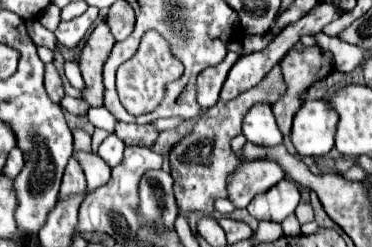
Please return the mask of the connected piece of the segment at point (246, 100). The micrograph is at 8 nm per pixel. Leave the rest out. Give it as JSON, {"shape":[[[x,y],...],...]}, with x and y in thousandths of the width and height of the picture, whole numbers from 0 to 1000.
{"shape":[[[739,259],[734,283],[675,364],[642,381],[637,397],[616,405],[610,421],[583,413],[573,437],[551,445],[540,486],[530,494],[524,526],[487,567],[487,583],[454,623],[460,713],[465,713],[465,769],[476,826],[492,850],[535,850],[551,866],[573,858],[578,802],[610,802],[610,713],[648,664],[648,648],[621,607],[621,559],[648,543],[648,494],[659,462],[691,413],[739,421],[750,389],[772,364],[755,300],[755,259]]]}

